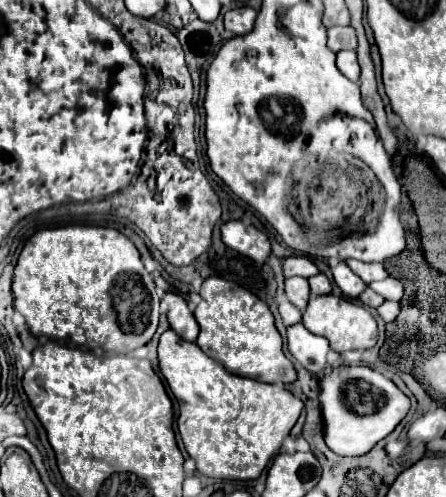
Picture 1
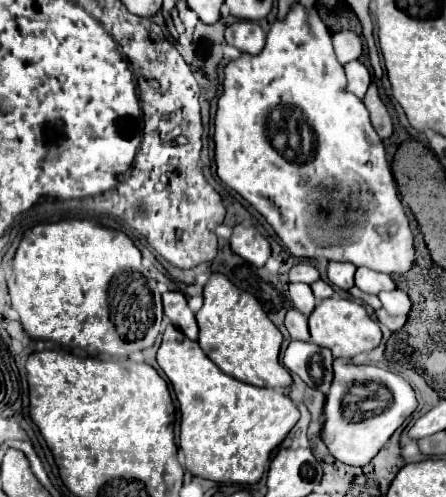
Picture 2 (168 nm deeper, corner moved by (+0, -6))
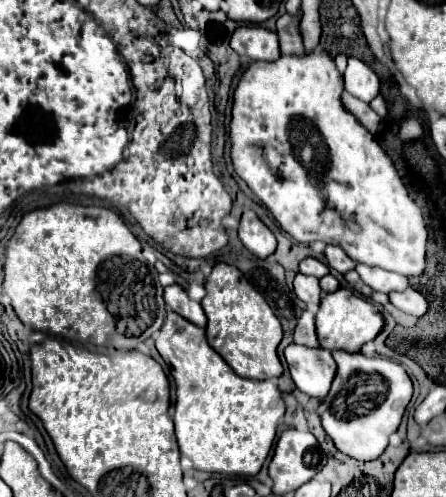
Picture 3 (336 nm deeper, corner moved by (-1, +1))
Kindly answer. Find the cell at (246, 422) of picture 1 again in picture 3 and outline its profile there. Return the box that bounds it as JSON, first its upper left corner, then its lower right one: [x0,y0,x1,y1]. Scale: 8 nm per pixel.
[156,311,286,477]

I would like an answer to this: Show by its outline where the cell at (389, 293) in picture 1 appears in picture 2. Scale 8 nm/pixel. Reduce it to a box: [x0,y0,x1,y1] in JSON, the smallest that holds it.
[379,290,411,316]

